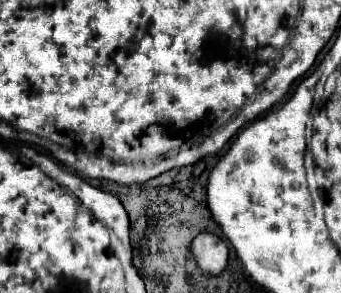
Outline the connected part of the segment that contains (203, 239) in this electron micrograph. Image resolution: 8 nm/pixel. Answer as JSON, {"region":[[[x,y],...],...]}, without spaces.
{"region":[[[199,233],[193,239],[191,253],[203,273],[219,275],[227,265],[229,247],[221,237],[217,237],[213,233]]]}

